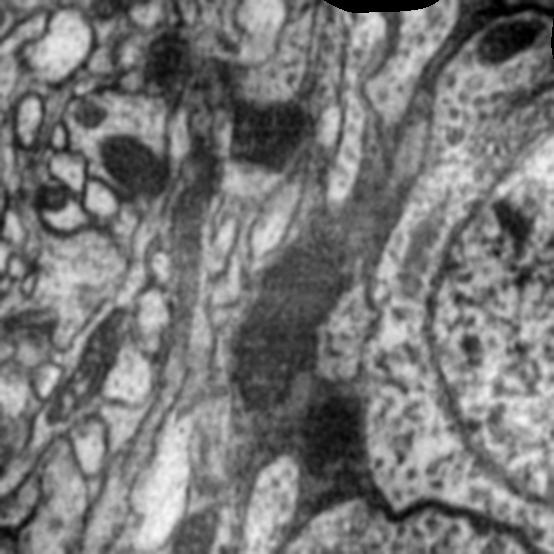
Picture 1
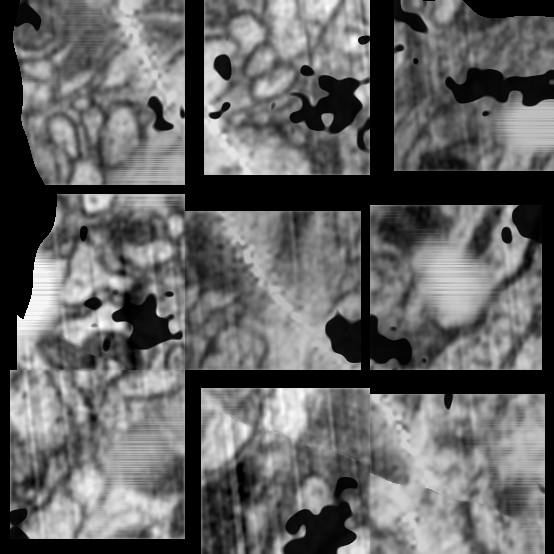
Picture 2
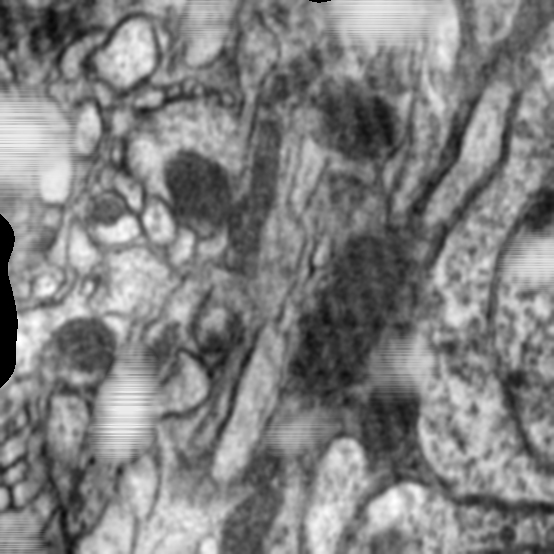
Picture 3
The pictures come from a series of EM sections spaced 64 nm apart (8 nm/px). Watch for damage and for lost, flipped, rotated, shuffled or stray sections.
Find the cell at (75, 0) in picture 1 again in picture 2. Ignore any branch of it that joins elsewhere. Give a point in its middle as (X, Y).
(243, 28)

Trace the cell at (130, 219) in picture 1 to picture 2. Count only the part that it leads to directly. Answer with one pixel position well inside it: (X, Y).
(188, 295)

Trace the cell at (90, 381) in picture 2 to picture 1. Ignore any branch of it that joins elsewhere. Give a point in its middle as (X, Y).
(45, 377)

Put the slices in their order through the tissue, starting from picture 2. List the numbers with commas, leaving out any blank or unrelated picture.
2, 3, 1

